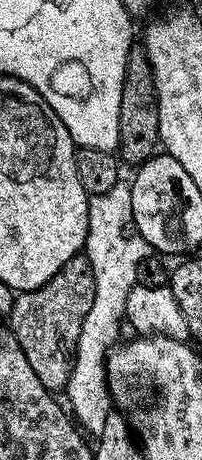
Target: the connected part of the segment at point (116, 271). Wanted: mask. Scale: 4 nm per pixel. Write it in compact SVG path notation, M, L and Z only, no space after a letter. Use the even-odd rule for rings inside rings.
M118 182L107 194L99 194L98 196L90 196L89 198L89 233L85 239L85 246L83 249L84 255L89 257L89 264L93 268L93 277L95 278L95 302L91 306L91 310L87 310L87 318L83 318L83 330L79 334L79 342L77 343L77 354L73 361L73 373L69 379L69 386L67 397L74 404L74 408L71 408L72 415L75 417L76 423L86 432L92 433L92 437L98 438L102 434L105 427L107 418L111 411L111 397L109 394L109 385L107 383L107 377L105 375L105 361L111 351L111 349L118 343L119 337L117 335L121 332L121 324L123 328L123 321L125 320L125 307L127 306L127 294L132 290L133 285L138 283L139 276L137 271L141 268L141 263L145 260L145 255L150 255L151 249L149 244L141 237L139 230L133 227L133 215L131 214L131 190L129 184L125 182Z

